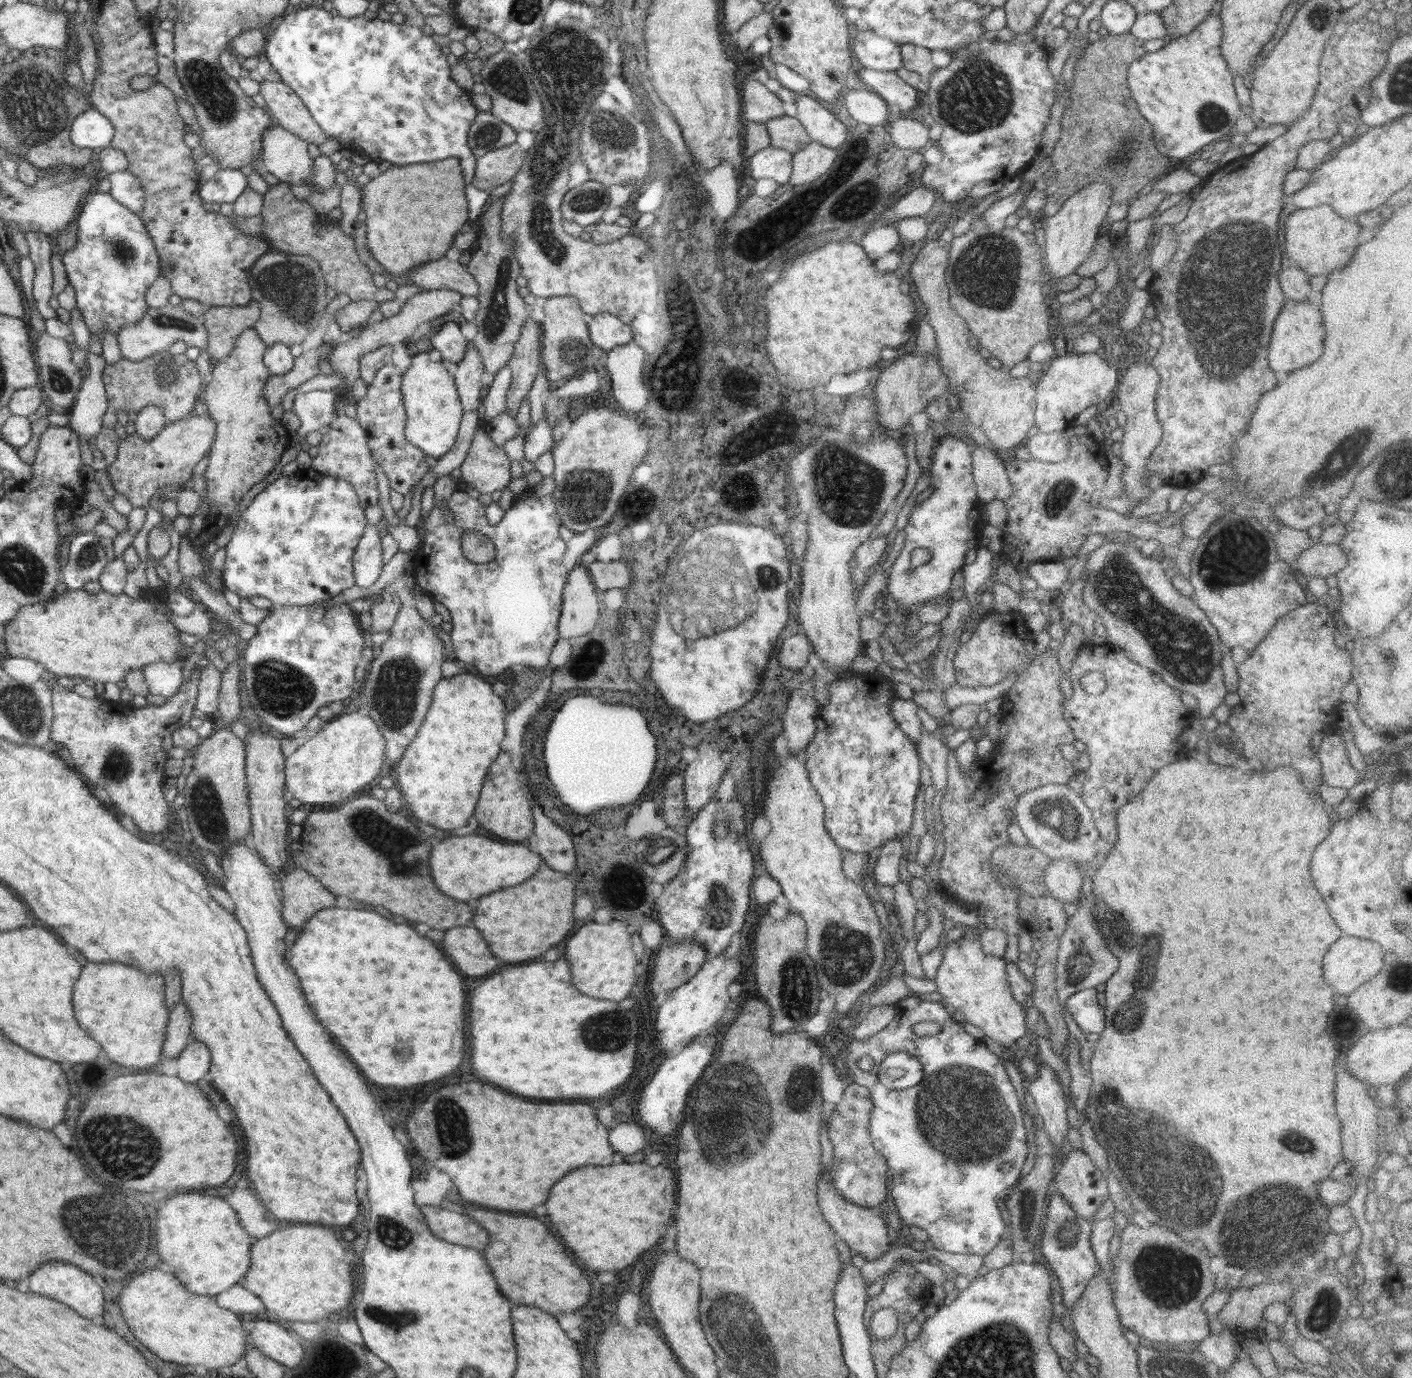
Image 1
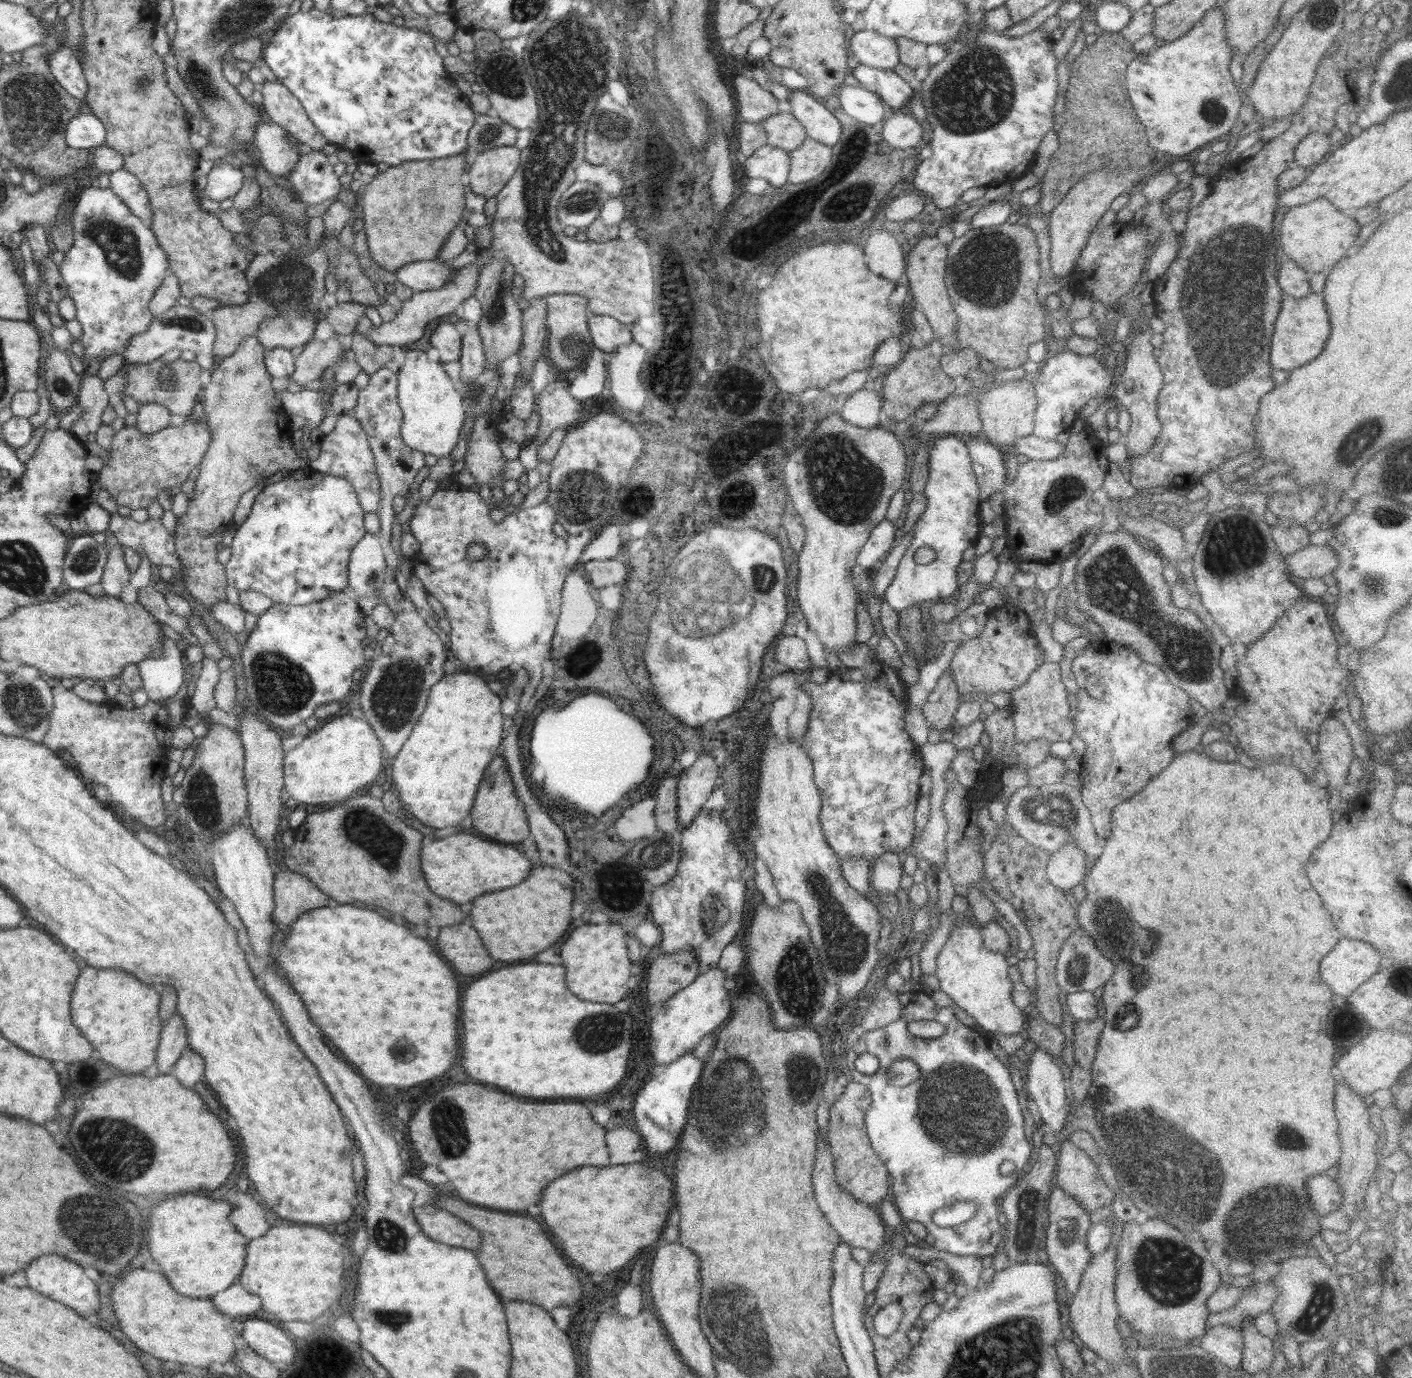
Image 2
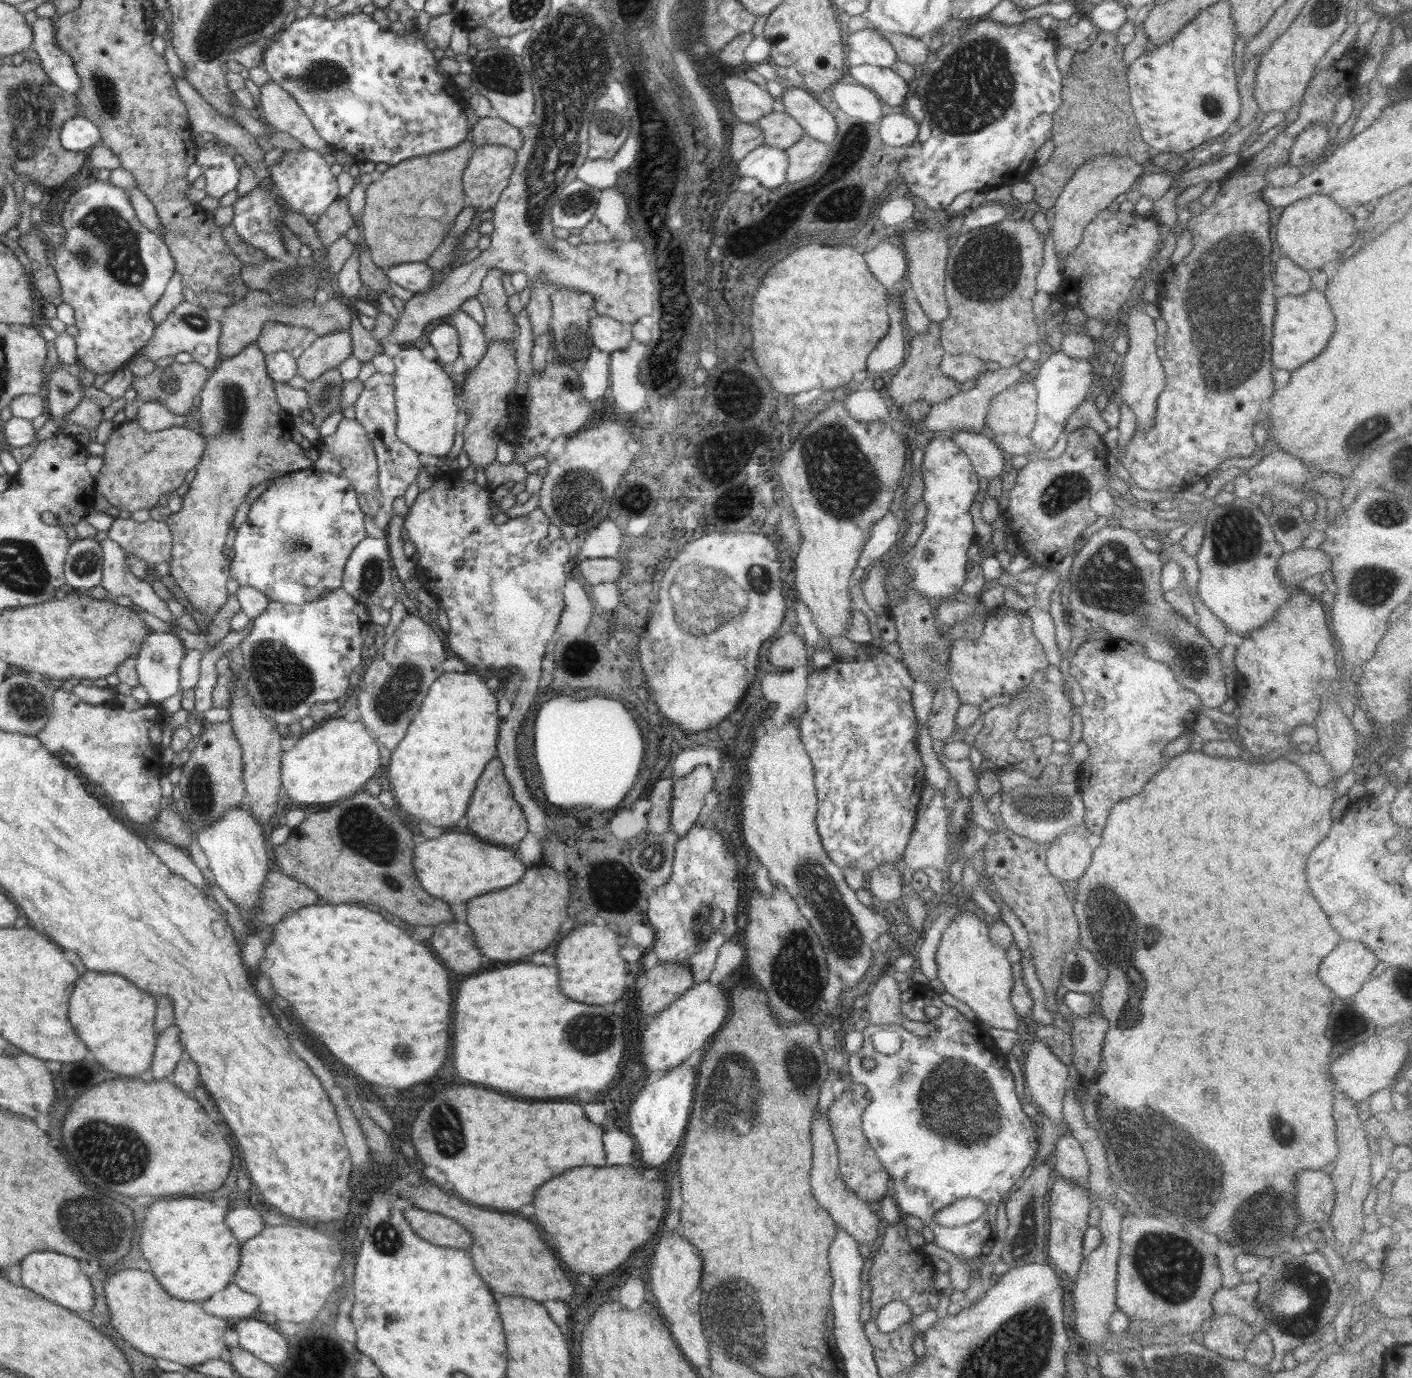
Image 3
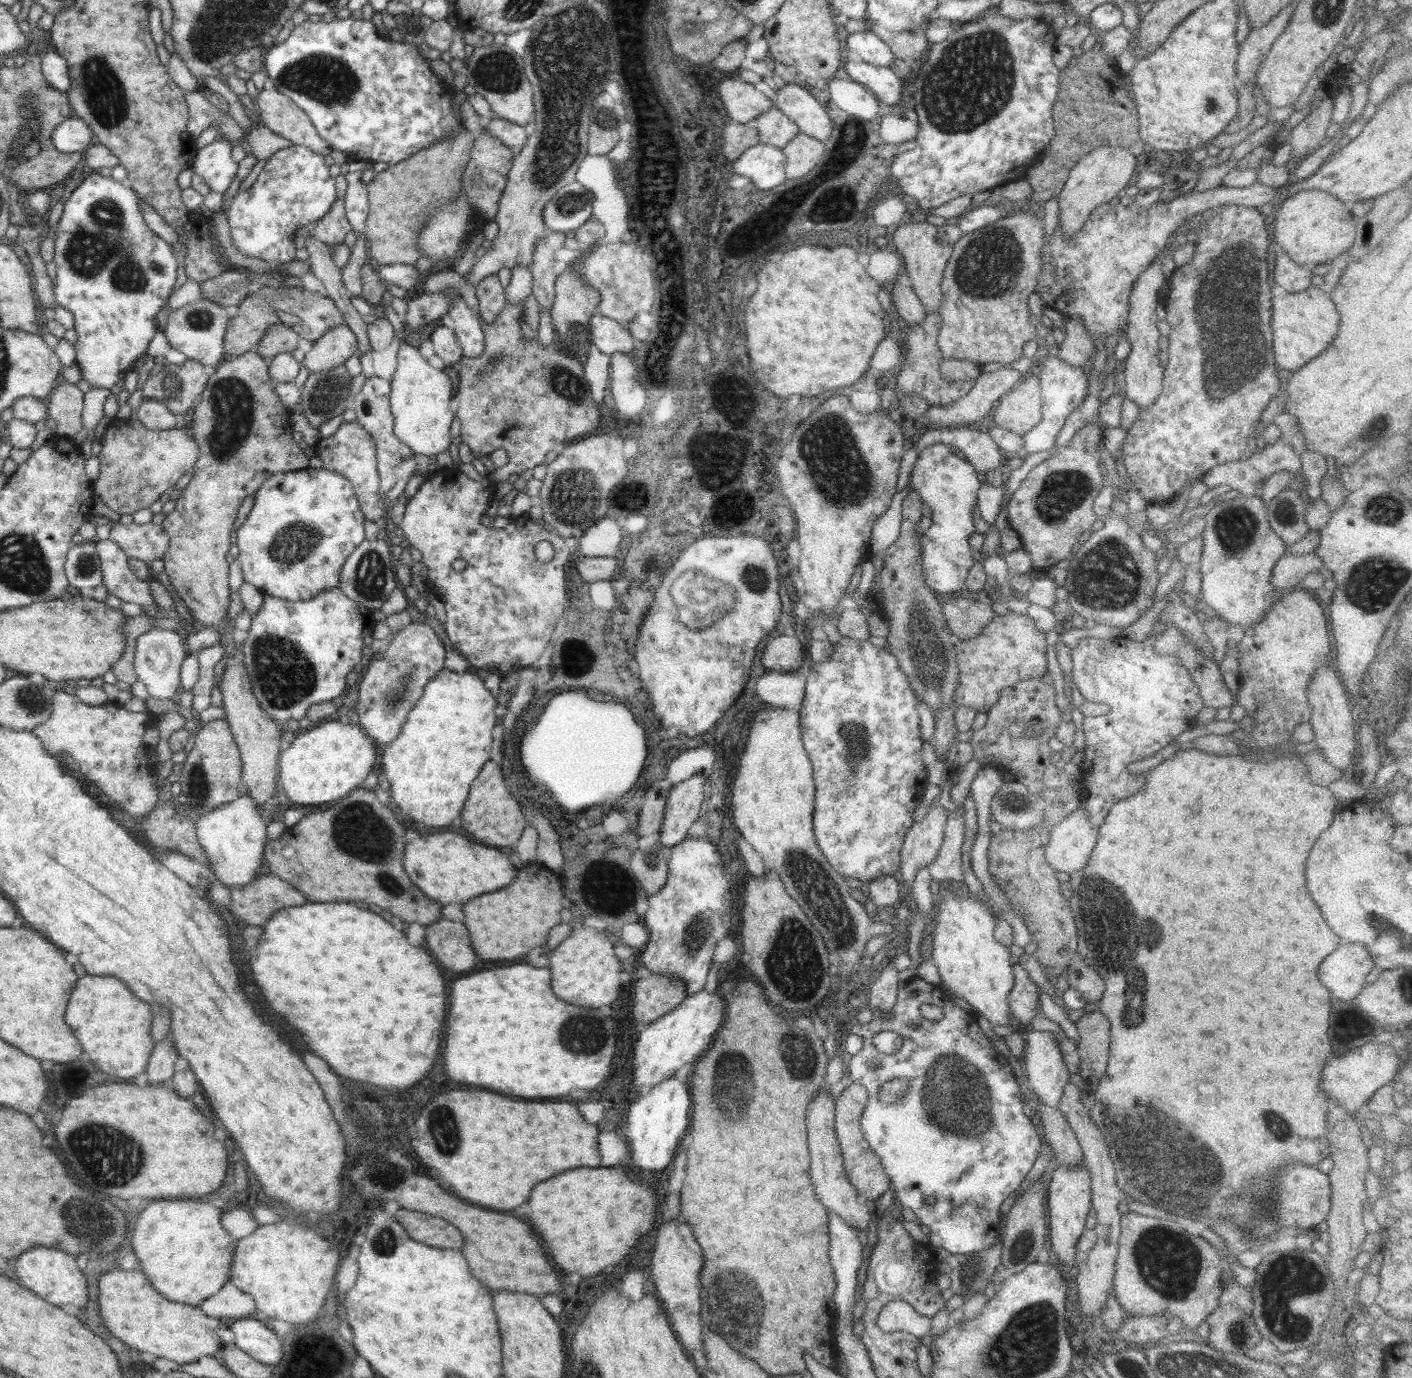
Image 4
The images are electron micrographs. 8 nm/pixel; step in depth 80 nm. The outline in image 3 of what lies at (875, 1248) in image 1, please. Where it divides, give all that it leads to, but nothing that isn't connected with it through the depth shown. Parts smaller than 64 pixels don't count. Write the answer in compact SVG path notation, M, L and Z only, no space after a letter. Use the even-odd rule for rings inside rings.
M816 1110L813 1114L811 1124L811 1140L812 1140L812 1176L810 1176L810 1184L814 1186L814 1198L818 1200L818 1204L830 1214L832 1220L836 1224L836 1228L844 1229L850 1236L853 1236L858 1244L867 1244L872 1246L875 1244L875 1238L878 1236L878 1224L880 1216L872 1211L866 1201L863 1201L847 1184L844 1184L839 1171L839 1154L833 1137L829 1118L827 1114Z

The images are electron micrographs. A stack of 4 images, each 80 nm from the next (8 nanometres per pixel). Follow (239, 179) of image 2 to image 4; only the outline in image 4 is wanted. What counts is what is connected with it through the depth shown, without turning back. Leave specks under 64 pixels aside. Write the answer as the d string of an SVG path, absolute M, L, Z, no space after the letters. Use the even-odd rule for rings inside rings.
M224 138L199 148L192 159L193 171L204 178L210 190L224 194L237 176L239 164L230 154L232 144Z

